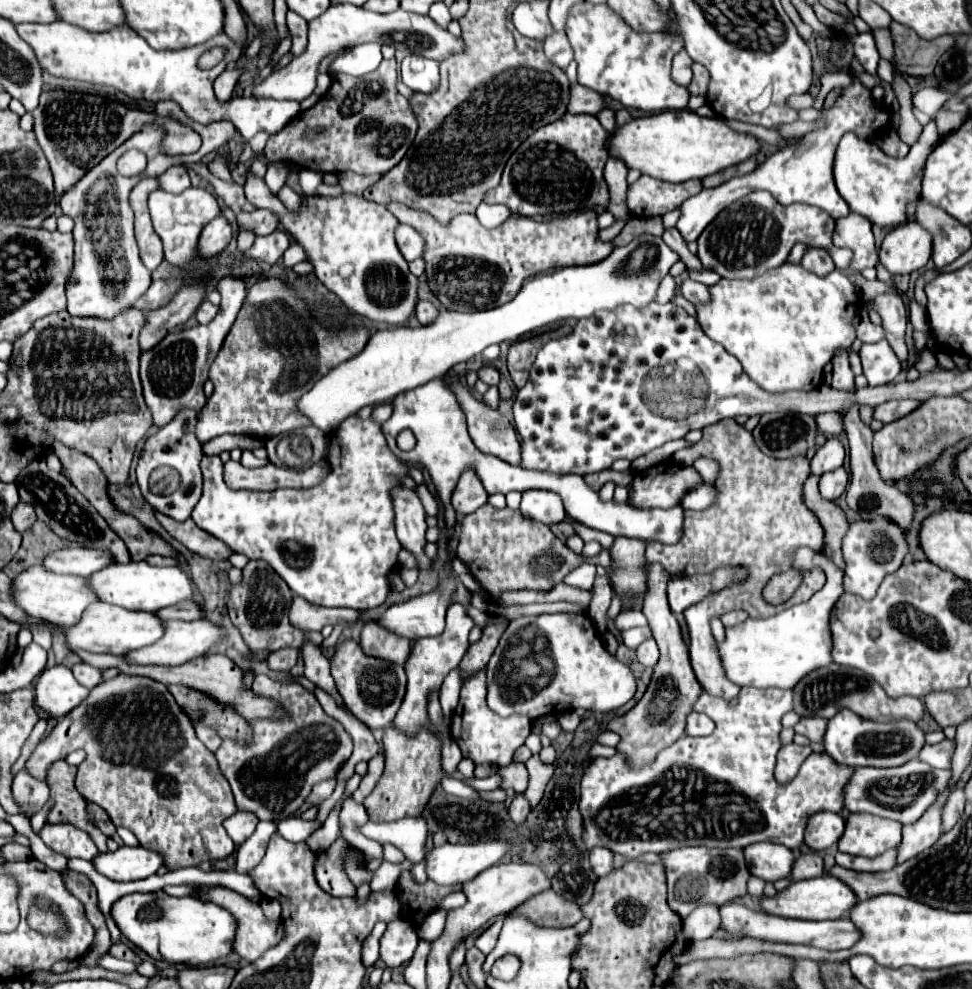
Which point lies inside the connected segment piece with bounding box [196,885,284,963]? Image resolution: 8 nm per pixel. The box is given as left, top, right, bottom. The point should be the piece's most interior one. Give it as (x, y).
(256, 934)

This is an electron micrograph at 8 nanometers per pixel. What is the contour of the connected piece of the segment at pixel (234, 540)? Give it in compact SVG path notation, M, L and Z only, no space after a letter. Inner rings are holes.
M358 417L346 419L330 439L330 473L322 485L312 489L276 489L270 493L258 491L232 491L222 479L222 461L216 457L202 459L204 473L204 491L200 501L192 511L196 525L214 537L222 539L236 553L246 555L248 559L266 561L286 583L288 587L304 597L306 601L322 607L352 607L352 609L370 609L384 603L390 585L388 573L398 563L400 543L394 531L394 509L390 491L400 485L398 477L408 475L408 467L422 469L420 463L400 461L386 445L382 429L372 419L360 421ZM290 543L298 543L302 551L290 549Z

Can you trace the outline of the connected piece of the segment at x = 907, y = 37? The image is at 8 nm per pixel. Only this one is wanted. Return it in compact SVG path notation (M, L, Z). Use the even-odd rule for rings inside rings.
M896 21L890 25L890 31L896 47L894 63L900 73L912 77L930 75L942 53L948 51L956 41L954 35L942 35L932 41L926 41L918 37L910 27Z

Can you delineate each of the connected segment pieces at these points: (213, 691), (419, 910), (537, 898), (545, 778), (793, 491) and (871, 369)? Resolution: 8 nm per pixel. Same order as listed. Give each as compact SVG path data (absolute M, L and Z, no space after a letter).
M78 651L78 655L82 657L84 663L88 665L94 665L98 669L108 669L108 667L118 667L122 673L128 673L128 675L144 675L144 677L150 677L150 679L156 679L164 685L170 685L170 683L176 683L176 685L186 685L186 687L194 687L194 689L200 689L208 695L212 695L216 701L220 703L230 703L236 707L236 711L244 717L244 719L256 719L256 717L276 717L280 715L280 707L276 701L272 699L264 699L264 697L258 697L254 695L250 689L244 689L242 687L242 669L232 663L226 655L222 653L206 653L202 657L196 657L188 663L182 663L182 665L176 665L176 667L158 667L158 665L128 665L124 663L122 657L116 657L116 655L98 655L98 653L88 653L88 651Z
M404 871L398 879L396 891L398 899L402 903L402 919L408 919L414 925L420 925L426 915L430 915L436 909L436 901L452 891L460 891L462 885L454 887L440 887L432 881L426 881L424 885L418 885L410 879L410 873Z
M542 891L542 895L534 895L534 899L528 899L514 911L518 911L518 915L526 915L540 927L570 927L584 917L576 903L554 891Z
M532 755L526 761L526 767L528 767L528 773L530 773L530 783L528 783L528 789L526 789L526 797L530 799L532 807L536 807L538 801L542 799L542 795L544 795L544 789L546 789L548 781L552 779L554 767L544 765L538 755Z
M722 419L702 429L702 439L690 449L694 449L696 455L700 453L702 457L720 461L722 471L716 481L718 497L706 511L684 511L682 539L676 545L650 543L646 547L646 559L660 563L672 577L710 573L720 565L744 565L750 571L746 583L732 585L684 611L690 629L690 661L702 689L730 701L740 693L740 687L724 675L708 623L710 617L720 617L730 609L746 609L750 617L770 617L796 603L808 601L824 585L822 569L802 571L802 585L778 607L768 605L760 593L772 575L792 569L792 551L798 545L810 545L814 551L822 551L824 533L818 519L814 519L802 501L802 483L810 475L810 461L804 455L792 459L772 459L764 455L754 443L752 431L746 431L734 419Z
M886 339L878 343L864 343L860 347L864 377L870 387L886 385L896 379L902 365Z

